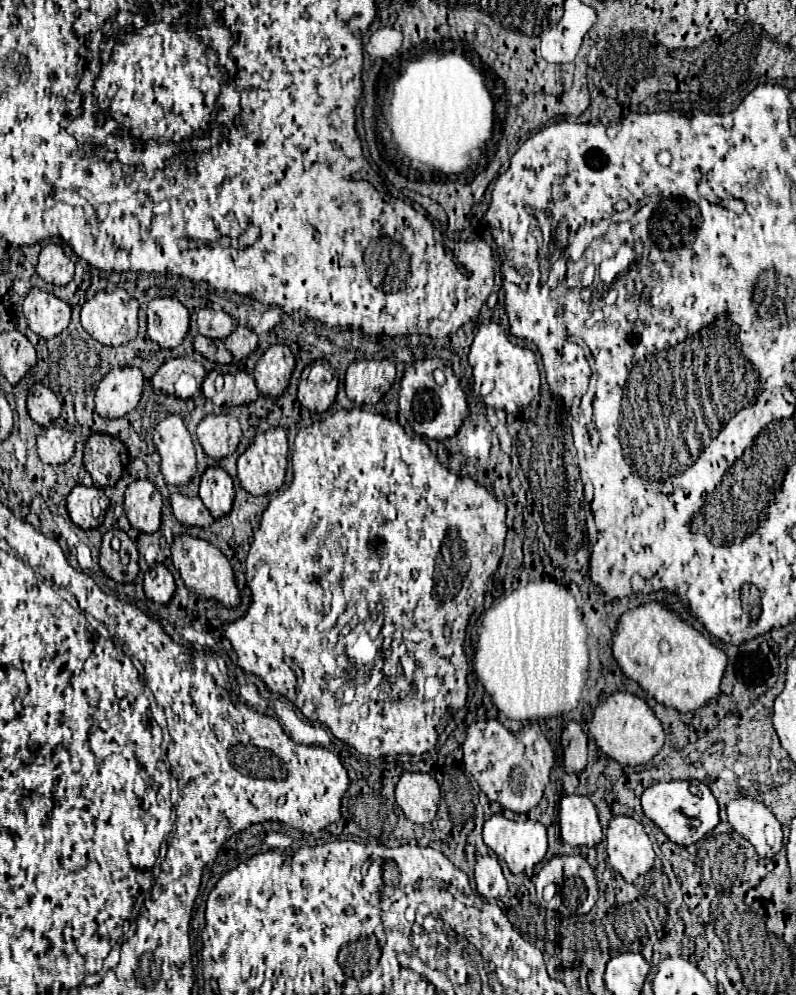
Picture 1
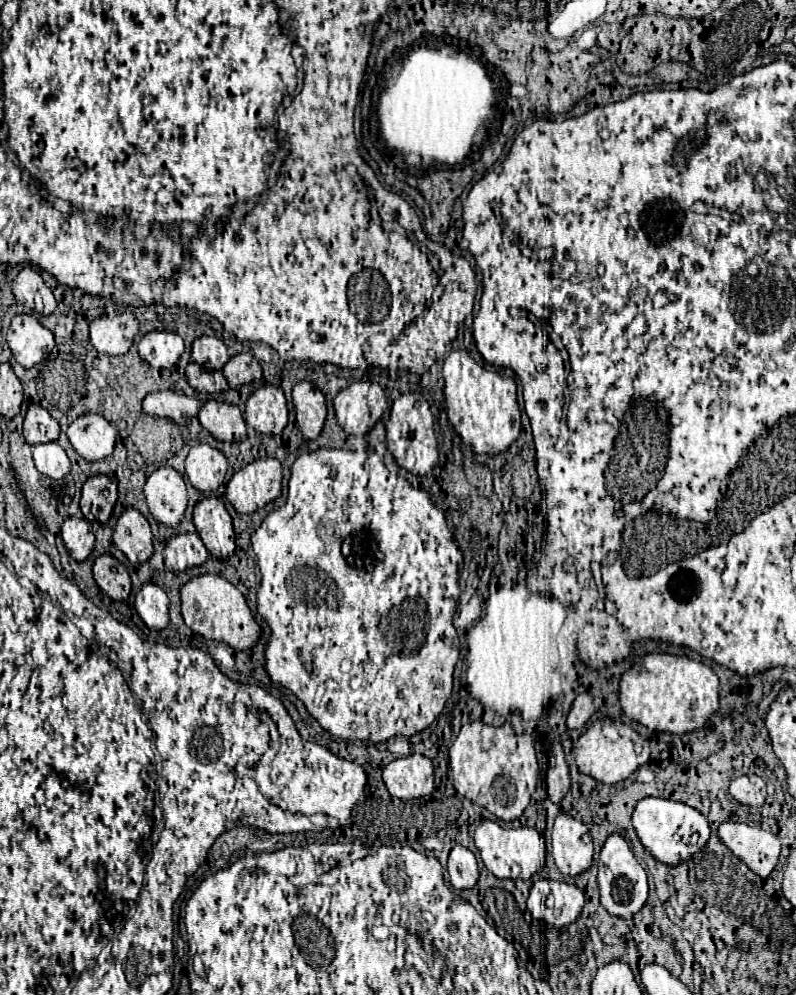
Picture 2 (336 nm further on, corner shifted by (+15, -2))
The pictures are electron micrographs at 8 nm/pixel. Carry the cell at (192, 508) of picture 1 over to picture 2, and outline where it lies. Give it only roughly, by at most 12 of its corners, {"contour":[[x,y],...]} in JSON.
{"contour":[[175,534],[167,538],[165,566],[181,572],[207,560],[201,536]]}

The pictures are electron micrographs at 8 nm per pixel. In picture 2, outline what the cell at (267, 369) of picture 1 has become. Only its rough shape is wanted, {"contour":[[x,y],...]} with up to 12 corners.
{"contour":[[263,384],[245,402],[245,422],[263,434],[287,426],[279,386]]}

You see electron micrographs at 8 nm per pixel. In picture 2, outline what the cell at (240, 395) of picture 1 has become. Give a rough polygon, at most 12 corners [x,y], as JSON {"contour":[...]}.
{"contour":[[207,400],[199,422],[217,440],[245,438],[235,404]]}

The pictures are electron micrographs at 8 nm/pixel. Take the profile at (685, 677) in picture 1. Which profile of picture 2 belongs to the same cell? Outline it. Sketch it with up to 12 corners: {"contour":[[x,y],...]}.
{"contour":[[667,652],[621,674],[623,712],[685,734],[719,708],[719,678]]}

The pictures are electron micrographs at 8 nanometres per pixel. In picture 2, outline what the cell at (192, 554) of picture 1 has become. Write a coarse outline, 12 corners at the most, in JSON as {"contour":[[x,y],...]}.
{"contour":[[219,574],[181,586],[185,624],[235,650],[261,634],[245,596]]}

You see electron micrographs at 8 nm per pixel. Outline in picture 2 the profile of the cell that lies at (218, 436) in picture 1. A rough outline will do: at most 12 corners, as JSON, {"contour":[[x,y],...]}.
{"contour":[[207,442],[185,460],[189,482],[215,492],[225,480],[227,458]]}

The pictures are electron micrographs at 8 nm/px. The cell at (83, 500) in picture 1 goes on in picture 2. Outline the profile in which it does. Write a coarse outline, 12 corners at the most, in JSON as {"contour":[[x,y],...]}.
{"contour":[[67,518],[61,538],[69,554],[81,562],[95,544],[85,518]]}

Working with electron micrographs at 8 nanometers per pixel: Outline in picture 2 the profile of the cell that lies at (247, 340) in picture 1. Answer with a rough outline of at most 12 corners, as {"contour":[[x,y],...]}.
{"contour":[[245,352],[229,358],[221,372],[231,388],[261,378],[259,362]]}

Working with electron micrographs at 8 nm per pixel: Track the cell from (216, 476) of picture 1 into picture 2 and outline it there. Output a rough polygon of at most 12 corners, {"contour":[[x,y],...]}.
{"contour":[[217,496],[193,508],[193,524],[205,548],[227,558],[235,532]]}

